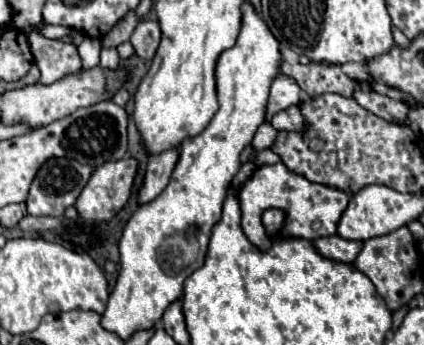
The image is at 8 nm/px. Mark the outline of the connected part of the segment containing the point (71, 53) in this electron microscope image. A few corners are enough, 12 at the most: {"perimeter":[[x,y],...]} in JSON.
{"perimeter":[[41,37],[27,41],[43,85],[81,69],[73,43]]}

